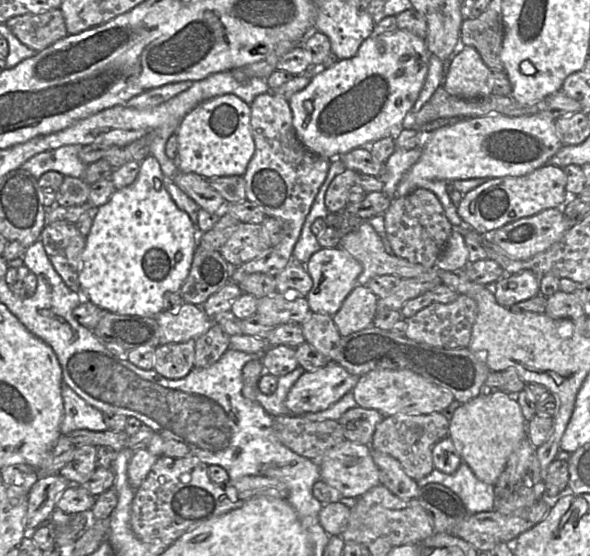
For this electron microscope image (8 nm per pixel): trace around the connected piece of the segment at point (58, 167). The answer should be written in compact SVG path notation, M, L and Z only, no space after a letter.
M64 145L38 153L25 161L20 168L31 173L36 179L47 171L57 171L64 176L81 177L87 166L79 158L82 146Z

